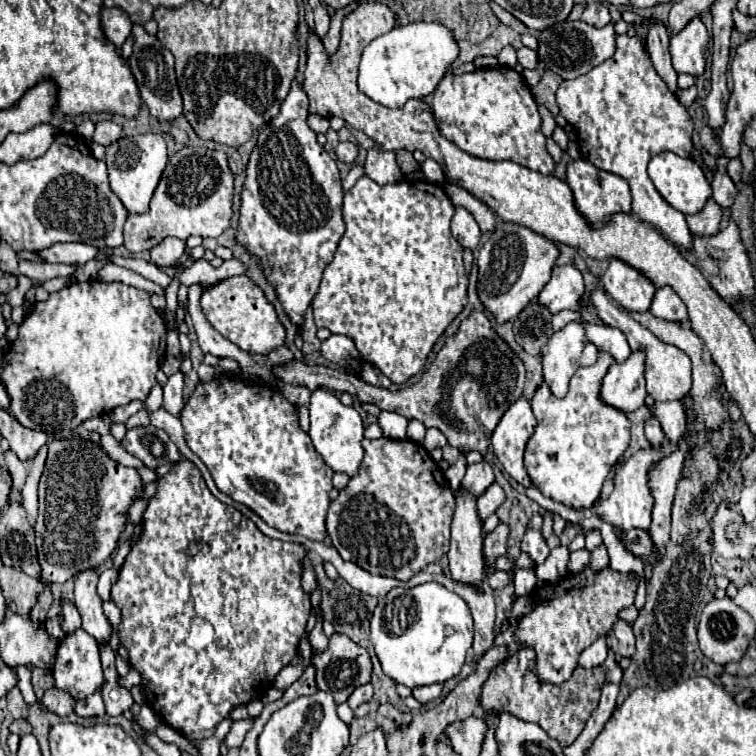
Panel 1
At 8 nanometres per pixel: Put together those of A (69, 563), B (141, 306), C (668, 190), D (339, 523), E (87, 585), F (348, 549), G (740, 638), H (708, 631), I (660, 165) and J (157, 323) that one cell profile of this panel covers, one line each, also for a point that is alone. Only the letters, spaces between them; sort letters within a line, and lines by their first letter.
A
B J
C I
D F
E
G H

